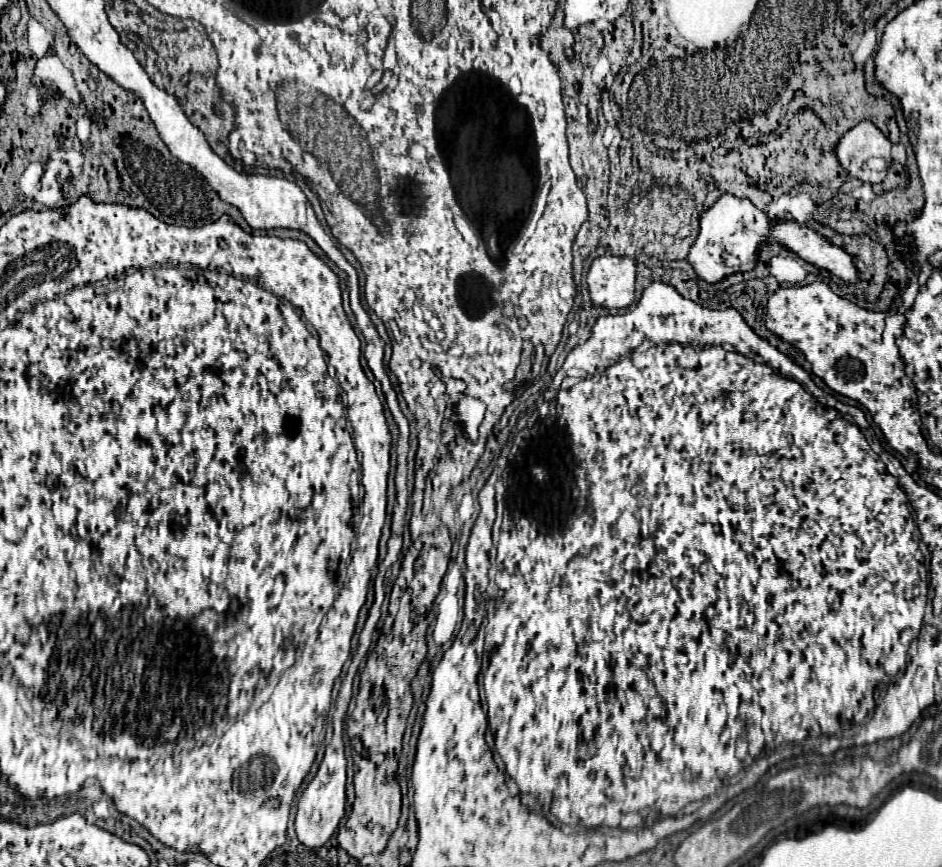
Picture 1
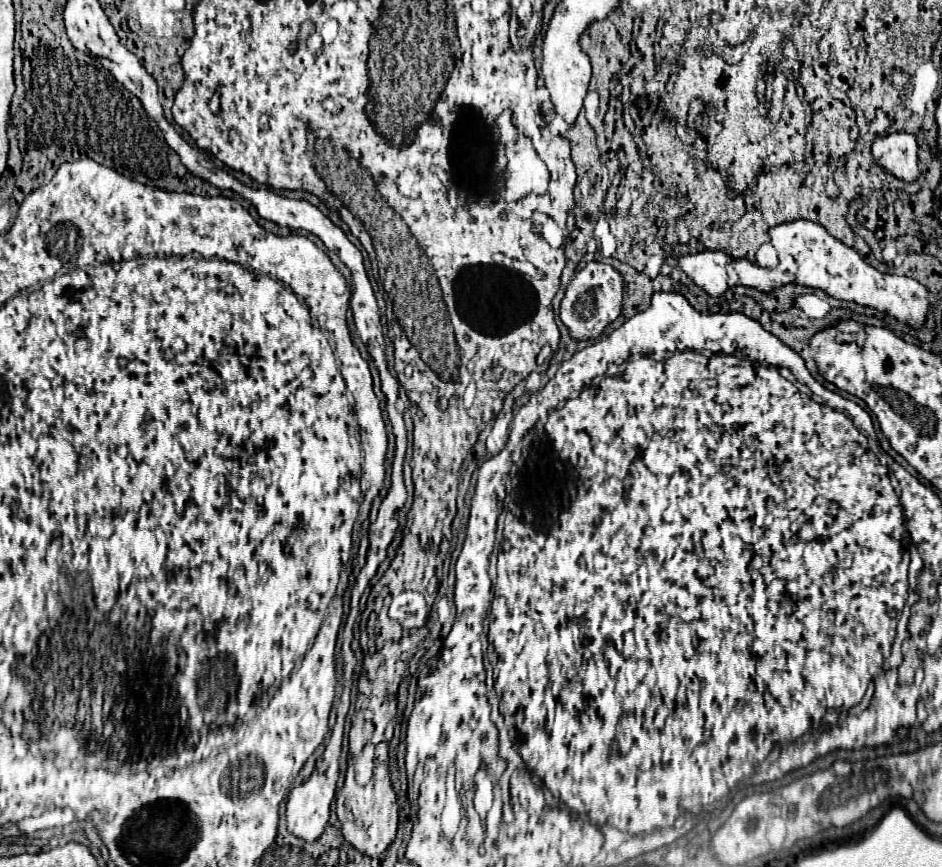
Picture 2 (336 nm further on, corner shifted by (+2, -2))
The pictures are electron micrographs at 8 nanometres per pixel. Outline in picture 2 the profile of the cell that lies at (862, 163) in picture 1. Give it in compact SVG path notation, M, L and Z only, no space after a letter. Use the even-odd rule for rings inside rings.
M891 133L873 143L875 161L903 181L915 181L919 177L917 149L917 137L911 133Z

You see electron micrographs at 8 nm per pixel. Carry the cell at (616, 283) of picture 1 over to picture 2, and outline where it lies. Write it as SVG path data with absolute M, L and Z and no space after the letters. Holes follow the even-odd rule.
M591 261L567 285L565 297L561 301L559 317L575 341L597 339L603 333L603 329L619 317L621 301L623 301L623 277L621 277L621 273L617 273L611 265Z

